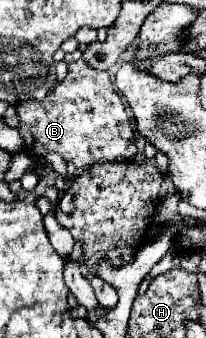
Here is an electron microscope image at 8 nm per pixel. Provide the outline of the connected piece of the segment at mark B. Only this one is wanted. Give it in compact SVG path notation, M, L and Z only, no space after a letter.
M86 60L70 62L66 78L58 82L44 100L20 102L16 112L20 118L18 132L24 140L24 152L30 154L36 166L40 166L40 160L46 160L50 152L60 154L64 162L72 162L76 168L100 161L126 160L137 153L134 130L122 96L114 90L108 72L94 70Z

